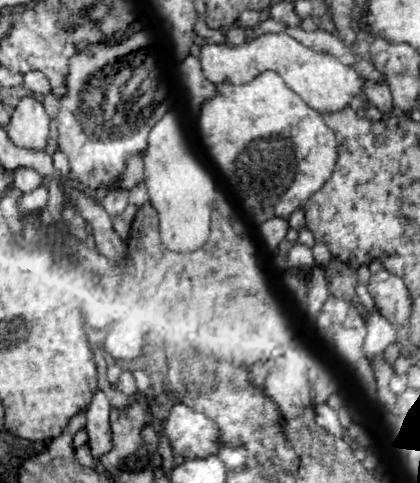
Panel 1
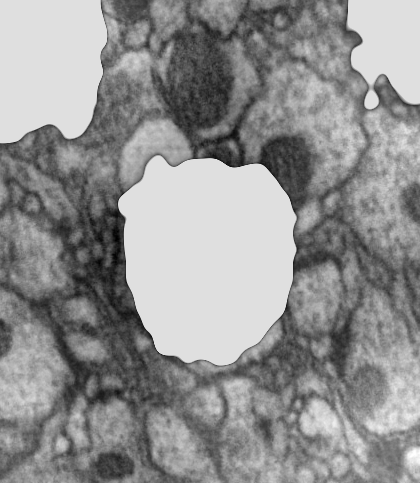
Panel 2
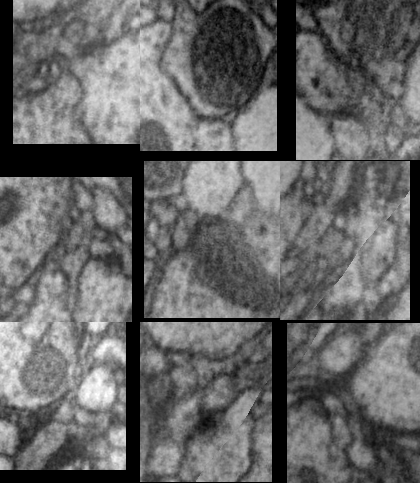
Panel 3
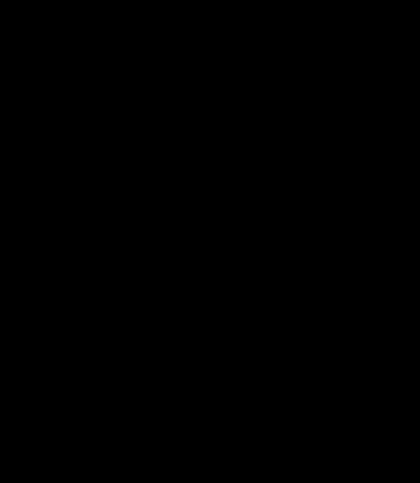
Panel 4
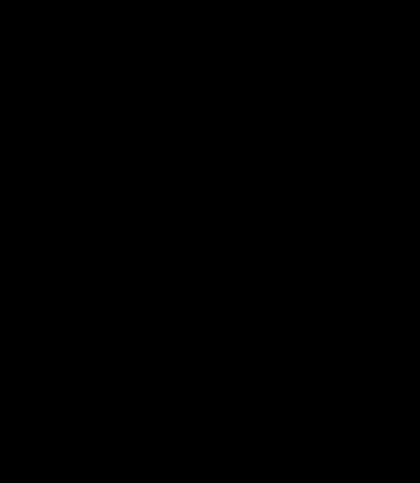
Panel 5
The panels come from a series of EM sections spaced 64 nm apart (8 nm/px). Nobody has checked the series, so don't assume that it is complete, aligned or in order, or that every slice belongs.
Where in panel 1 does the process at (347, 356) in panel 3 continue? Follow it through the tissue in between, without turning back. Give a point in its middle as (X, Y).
(126, 342)

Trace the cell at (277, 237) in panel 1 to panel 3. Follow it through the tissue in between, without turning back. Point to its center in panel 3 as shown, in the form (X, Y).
(107, 213)

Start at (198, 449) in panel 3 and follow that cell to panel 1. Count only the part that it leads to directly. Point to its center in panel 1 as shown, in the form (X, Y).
(196, 437)

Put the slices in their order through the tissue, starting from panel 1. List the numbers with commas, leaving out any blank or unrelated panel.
1, 2, 3

